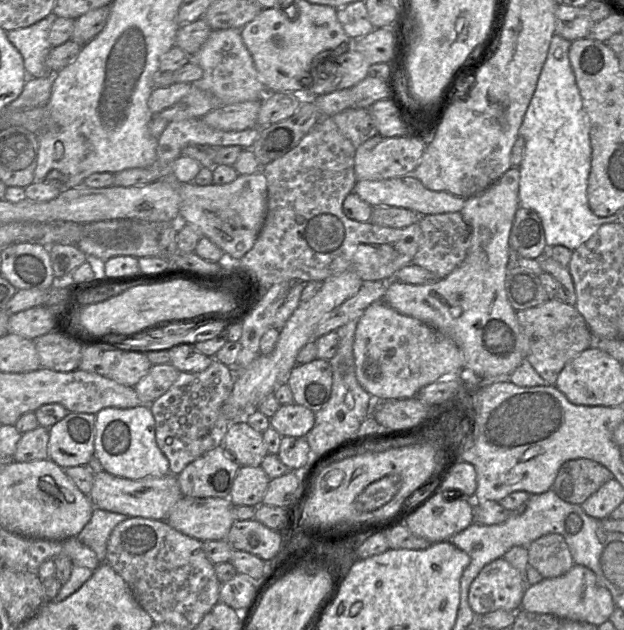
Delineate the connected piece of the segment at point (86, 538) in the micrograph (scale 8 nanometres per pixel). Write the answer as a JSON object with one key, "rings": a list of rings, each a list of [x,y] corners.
{"rings":[[[94,507],[94,510],[89,522],[85,525],[85,527],[81,530],[81,532],[77,535],[76,538],[81,543],[89,547],[96,554],[98,561],[100,563],[104,563],[106,559],[107,541],[109,539],[109,536],[112,530],[119,523],[127,520],[128,518],[134,518],[134,517],[128,517],[123,514],[100,510]]]}

